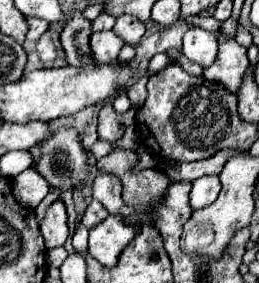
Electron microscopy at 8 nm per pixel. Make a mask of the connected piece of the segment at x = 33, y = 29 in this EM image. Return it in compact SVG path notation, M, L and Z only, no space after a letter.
M26 18L28 22L28 42L38 42L38 38L48 30L48 22L42 18Z

